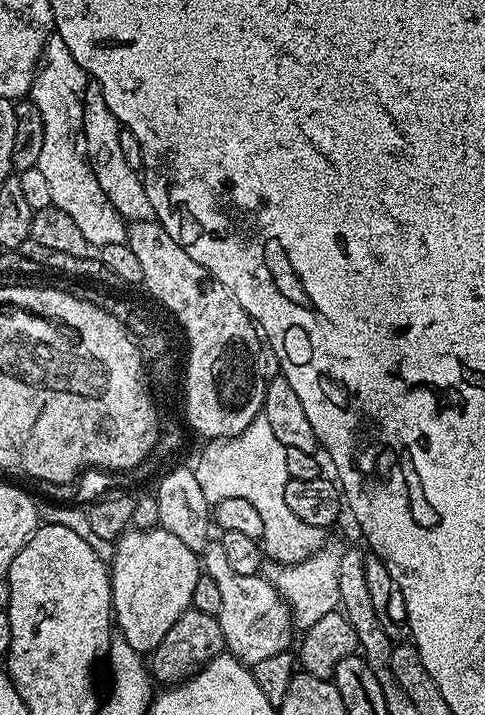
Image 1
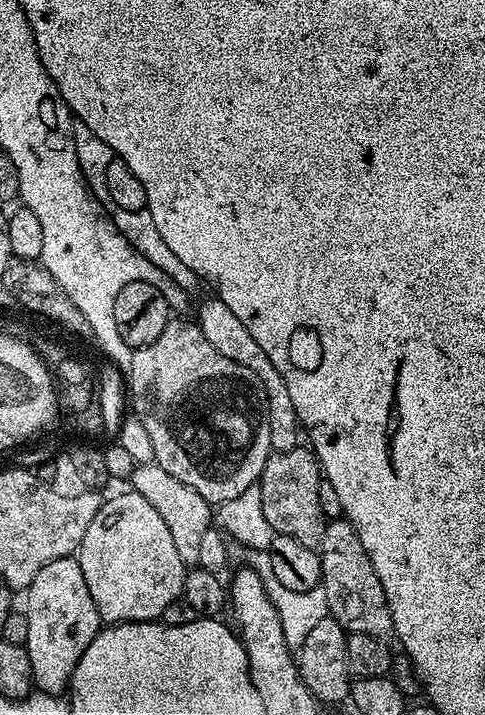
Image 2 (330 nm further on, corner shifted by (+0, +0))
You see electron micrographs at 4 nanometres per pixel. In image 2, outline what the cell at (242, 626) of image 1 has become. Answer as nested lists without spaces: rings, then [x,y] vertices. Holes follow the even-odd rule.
[[[155,462],[141,464],[134,469],[130,488],[131,491],[142,494],[142,498],[146,498],[146,502],[150,502],[154,510],[158,510],[162,522],[166,522],[166,527],[169,528],[170,535],[174,538],[178,558],[182,558],[184,565],[198,565],[198,549],[202,538],[206,535],[206,530],[214,524],[213,505],[209,504],[206,498],[202,498],[198,490],[186,486],[186,482],[178,482],[174,474],[166,474],[166,470],[162,470],[162,466]]]

